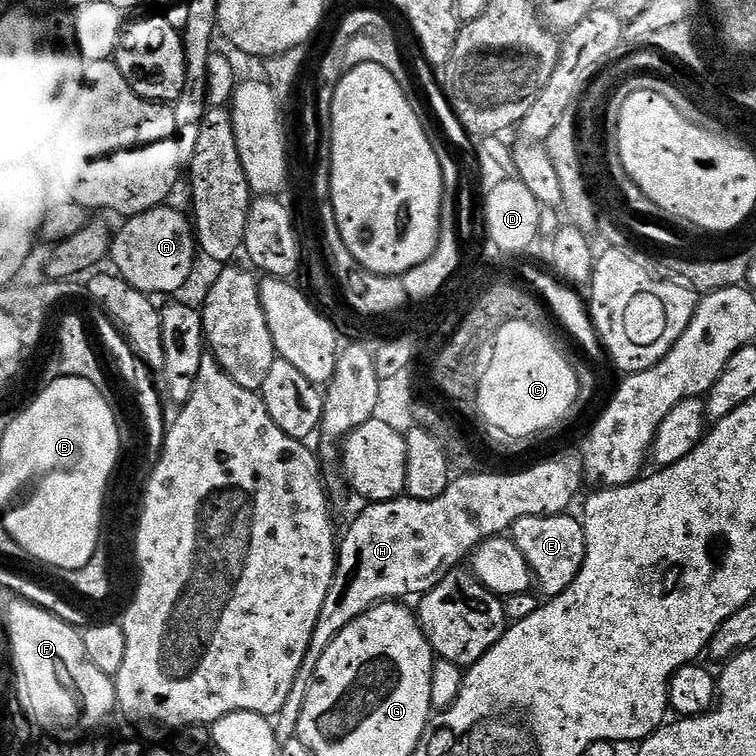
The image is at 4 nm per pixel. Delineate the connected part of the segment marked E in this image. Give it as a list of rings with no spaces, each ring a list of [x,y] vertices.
[[[572,514],[559,516],[526,516],[517,515],[512,524],[510,538],[522,550],[528,565],[532,568],[535,583],[540,584],[539,591],[545,597],[551,598],[562,594],[572,585],[574,578],[584,565],[586,542],[584,541],[584,526]]]

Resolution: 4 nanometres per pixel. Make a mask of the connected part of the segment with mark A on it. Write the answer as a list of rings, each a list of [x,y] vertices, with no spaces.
[[[151,208],[137,216],[127,217],[118,228],[112,243],[111,259],[116,259],[119,275],[131,282],[140,292],[176,292],[188,284],[196,268],[198,235],[193,221],[176,208]]]

